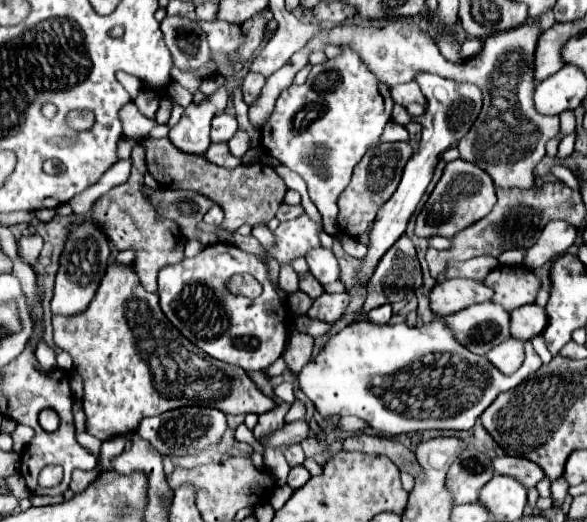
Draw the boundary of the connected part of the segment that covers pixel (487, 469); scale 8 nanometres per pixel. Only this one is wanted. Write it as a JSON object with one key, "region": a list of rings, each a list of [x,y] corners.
{"region":[[[467,447],[459,459],[449,467],[447,473],[447,491],[453,495],[453,505],[475,503],[479,497],[479,489],[495,475],[491,457],[477,451],[475,447]]]}

